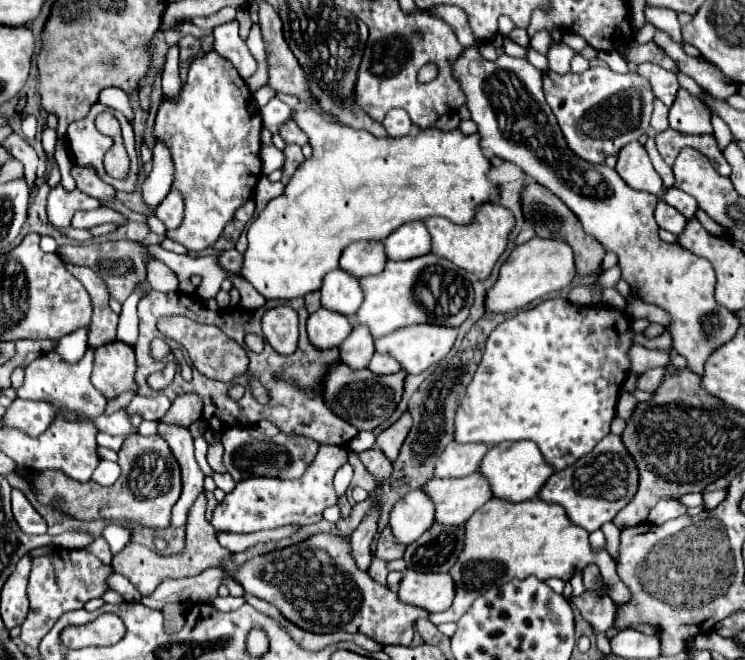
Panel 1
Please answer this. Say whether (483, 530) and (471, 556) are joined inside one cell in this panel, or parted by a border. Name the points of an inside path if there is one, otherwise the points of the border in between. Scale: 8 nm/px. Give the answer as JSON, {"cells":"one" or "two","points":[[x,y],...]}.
{"cells":"one","points":[[475,541]]}

